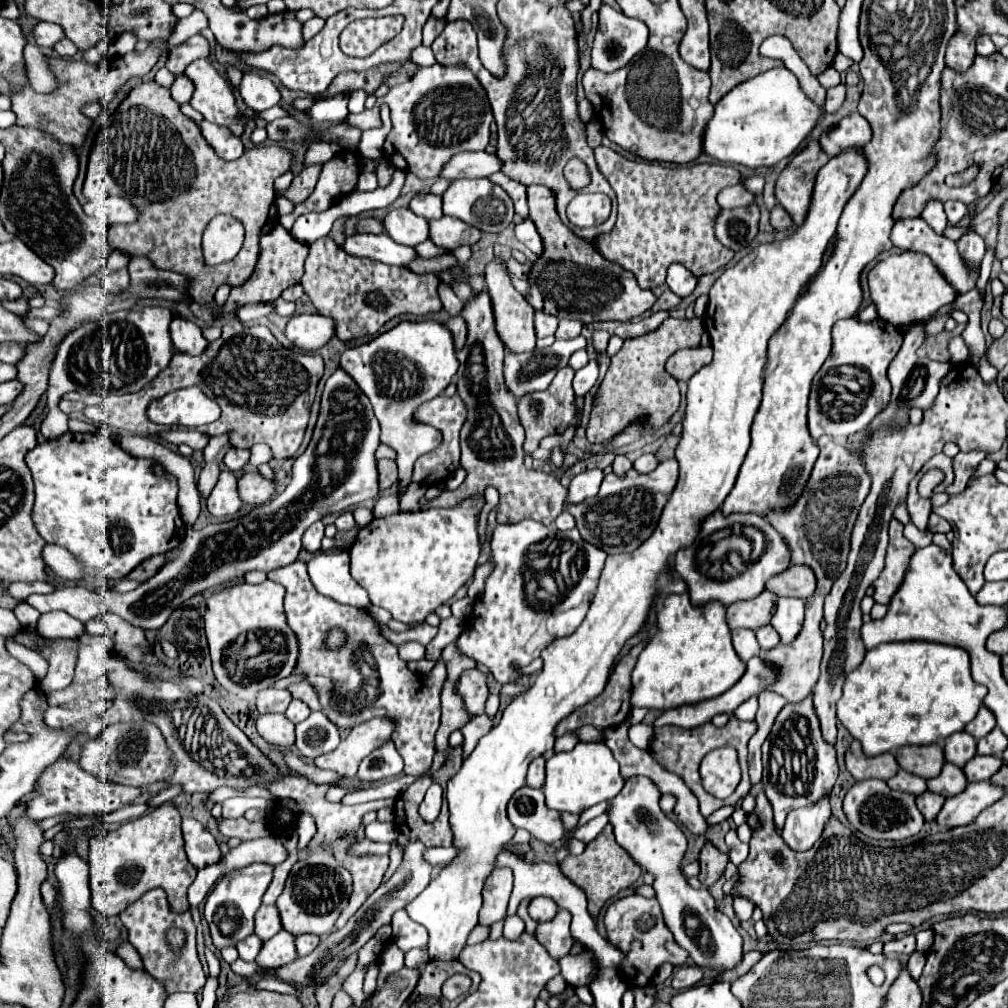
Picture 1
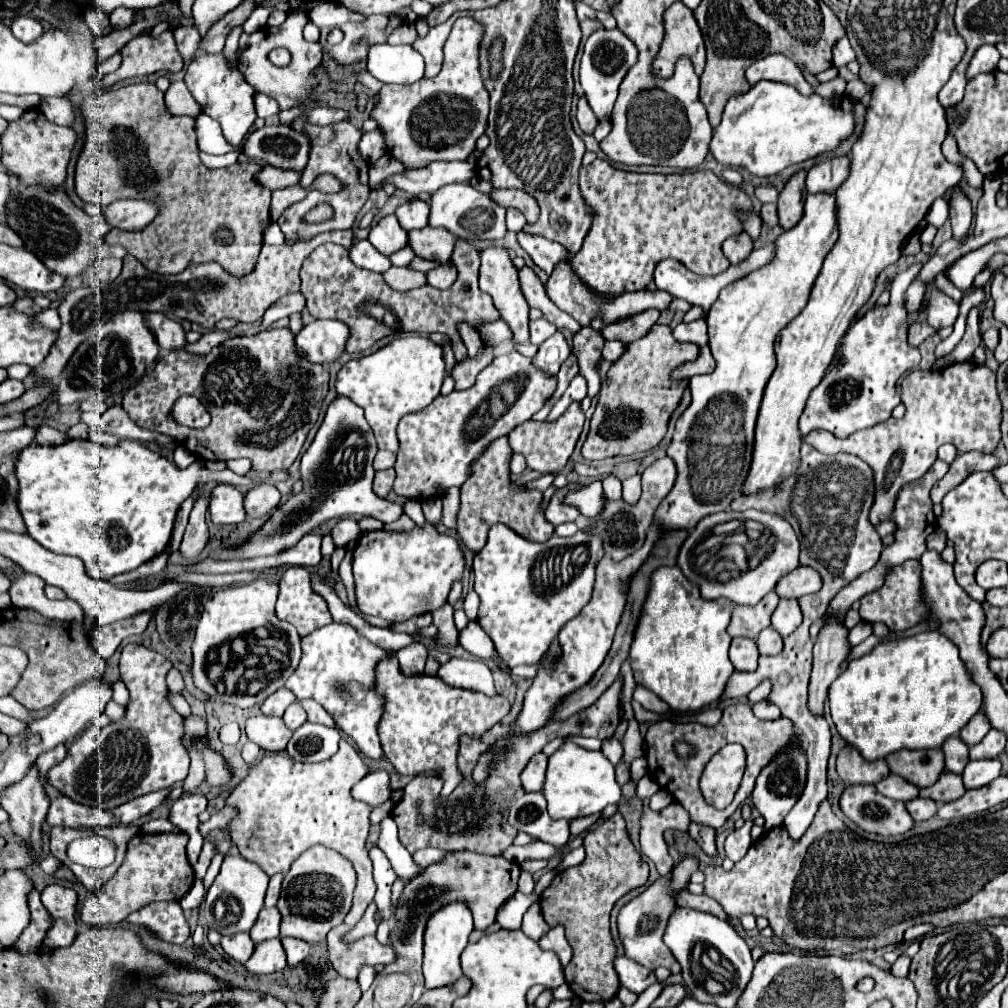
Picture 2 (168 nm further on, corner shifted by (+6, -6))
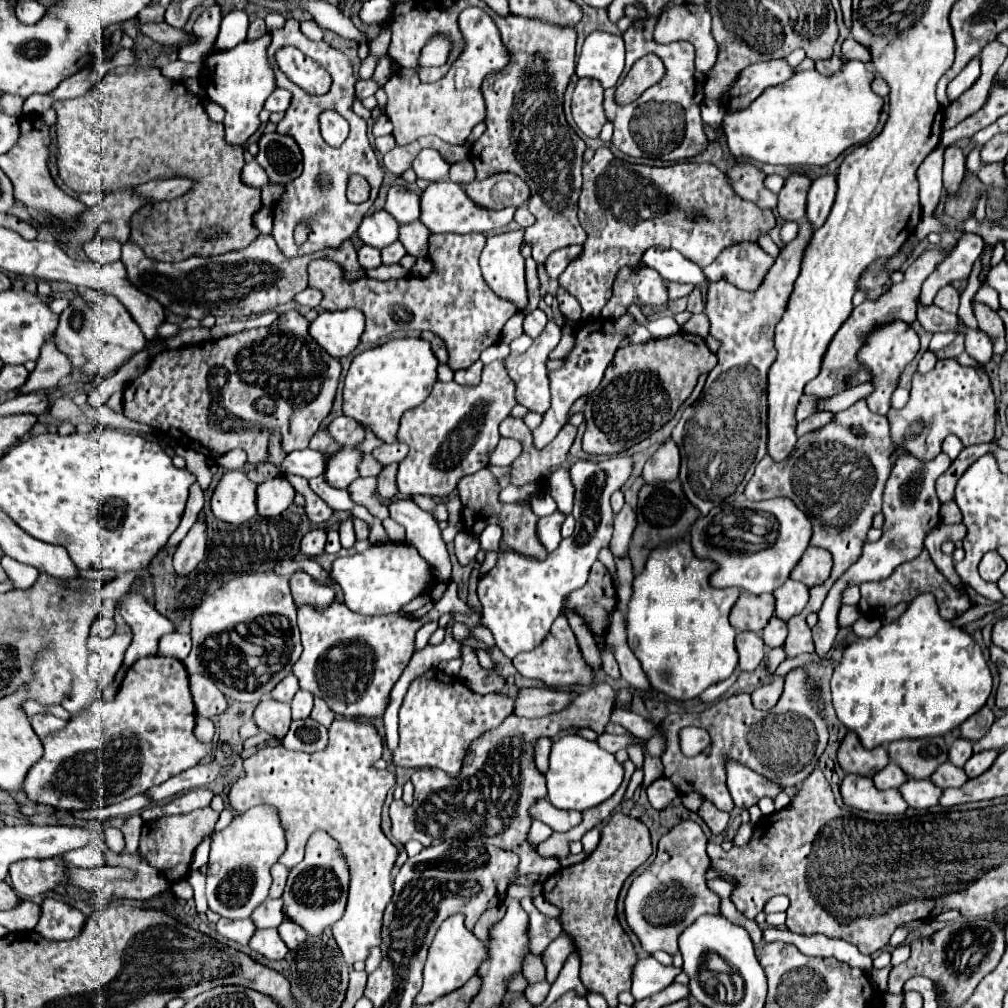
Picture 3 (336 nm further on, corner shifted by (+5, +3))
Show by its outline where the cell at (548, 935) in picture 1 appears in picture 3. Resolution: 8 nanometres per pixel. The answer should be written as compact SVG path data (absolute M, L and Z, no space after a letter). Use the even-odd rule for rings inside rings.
M560 933L542 953L542 961L546 965L546 981L552 983L558 975L558 971L562 969L564 961L568 959L568 955L572 955L574 951L574 939L568 933Z

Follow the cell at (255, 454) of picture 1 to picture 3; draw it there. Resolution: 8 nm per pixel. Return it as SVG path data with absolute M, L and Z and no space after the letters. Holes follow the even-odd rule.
M232 449L224 457L216 459L216 463L228 471L232 469L242 469L246 465L246 451L244 449Z

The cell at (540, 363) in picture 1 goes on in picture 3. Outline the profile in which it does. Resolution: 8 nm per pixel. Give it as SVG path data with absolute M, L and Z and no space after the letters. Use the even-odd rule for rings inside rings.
M494 361L490 365L484 365L482 369L482 381L476 387L464 387L458 385L456 381L442 383L438 381L428 395L428 399L420 405L414 407L412 411L406 411L400 419L400 429L398 429L398 441L406 443L410 447L408 455L404 461L400 461L398 467L398 491L404 497L410 497L414 493L422 495L434 495L434 497L448 497L454 489L456 483L464 475L472 475L480 471L482 467L488 465L488 453L494 451L498 439L498 425L510 415L512 407L516 405L514 397L516 385L512 379L508 379L508 371L504 367L504 361Z

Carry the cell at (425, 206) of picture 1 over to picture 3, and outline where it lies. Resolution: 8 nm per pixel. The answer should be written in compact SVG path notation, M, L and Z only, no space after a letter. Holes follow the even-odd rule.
M392 187L384 209L394 215L398 223L412 223L420 217L420 197L406 187Z

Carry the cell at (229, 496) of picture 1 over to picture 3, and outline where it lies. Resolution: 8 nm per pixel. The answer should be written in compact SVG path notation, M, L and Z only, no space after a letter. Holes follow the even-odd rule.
M228 471L212 493L212 513L226 523L246 523L256 515L256 483L244 471Z

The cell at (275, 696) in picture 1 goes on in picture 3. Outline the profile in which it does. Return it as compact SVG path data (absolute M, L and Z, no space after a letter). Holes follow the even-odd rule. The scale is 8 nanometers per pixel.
M290 673L288 677L284 677L284 679L282 679L282 681L280 681L272 691L270 691L270 697L272 697L272 699L276 699L276 701L290 703L298 689L300 689L300 687L298 687L298 679Z

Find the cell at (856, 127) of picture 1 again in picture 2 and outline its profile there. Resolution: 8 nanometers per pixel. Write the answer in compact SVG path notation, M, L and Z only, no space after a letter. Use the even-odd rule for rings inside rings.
M841 156L835 160L821 162L811 168L807 174L807 192L809 194L835 194L835 190L843 184L849 172L849 158Z

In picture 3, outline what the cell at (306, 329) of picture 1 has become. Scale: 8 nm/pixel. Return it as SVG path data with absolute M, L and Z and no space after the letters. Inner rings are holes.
M358 309L324 311L310 323L308 329L322 349L340 359L358 347L364 331L364 315Z

